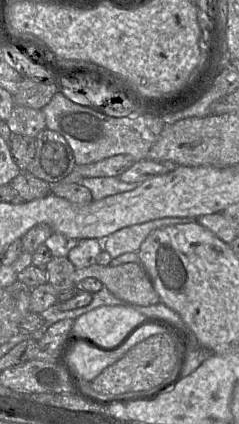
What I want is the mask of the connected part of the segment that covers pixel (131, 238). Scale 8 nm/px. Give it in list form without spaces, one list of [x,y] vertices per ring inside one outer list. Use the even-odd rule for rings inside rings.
[[[165,217],[151,220],[142,224],[135,224],[124,227],[106,238],[98,238],[104,245],[104,251],[107,251],[113,258],[110,265],[118,266],[125,263],[141,263],[139,249],[142,242],[154,230],[178,224],[187,224],[197,222],[198,217]]]

